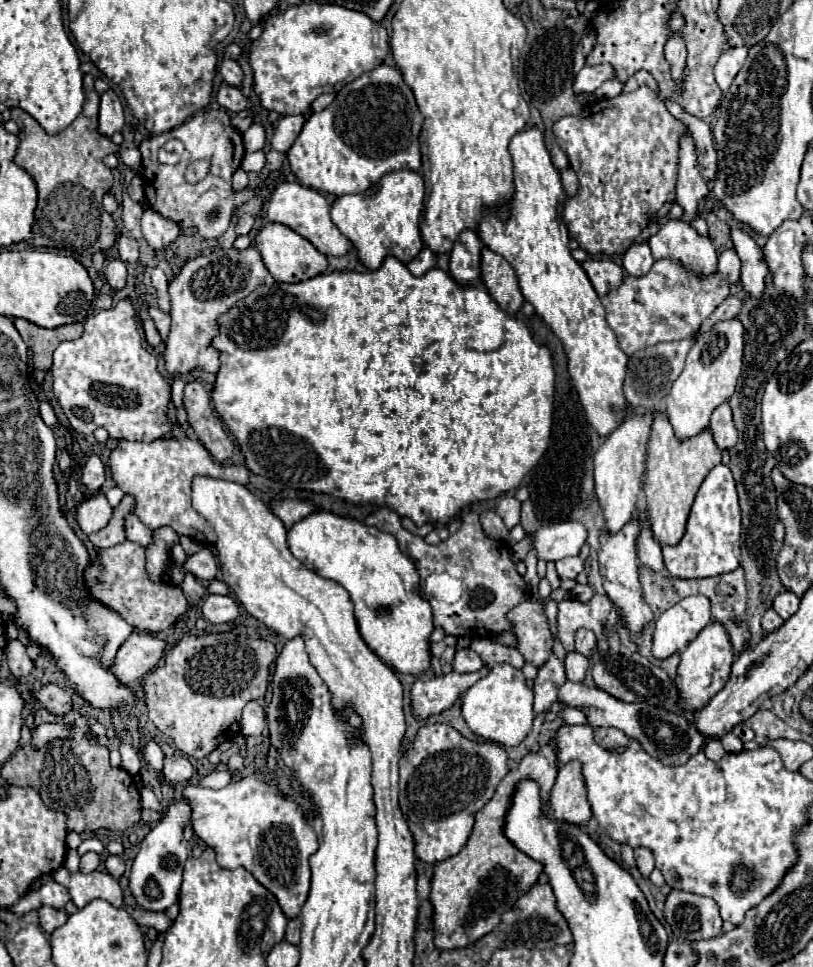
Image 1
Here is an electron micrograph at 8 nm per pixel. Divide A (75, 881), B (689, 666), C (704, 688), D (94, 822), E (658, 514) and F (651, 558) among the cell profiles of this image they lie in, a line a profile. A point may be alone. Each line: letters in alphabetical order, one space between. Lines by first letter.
A
B C
D
E
F

